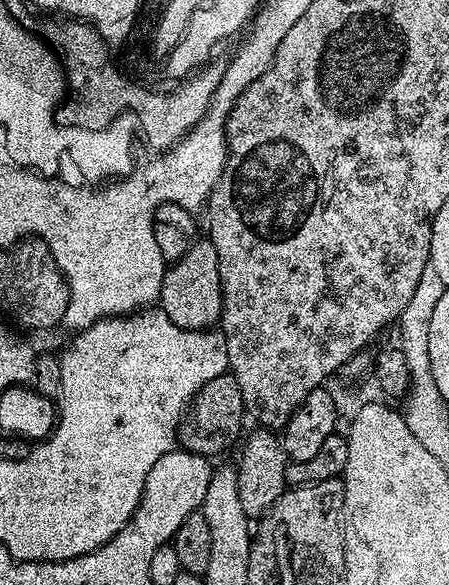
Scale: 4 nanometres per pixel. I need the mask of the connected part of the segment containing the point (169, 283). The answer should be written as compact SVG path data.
M207 237L198 238L197 242L179 257L179 261L168 264L163 285L161 286L160 310L188 331L204 331L218 326L223 305L221 278L219 277L219 253Z

